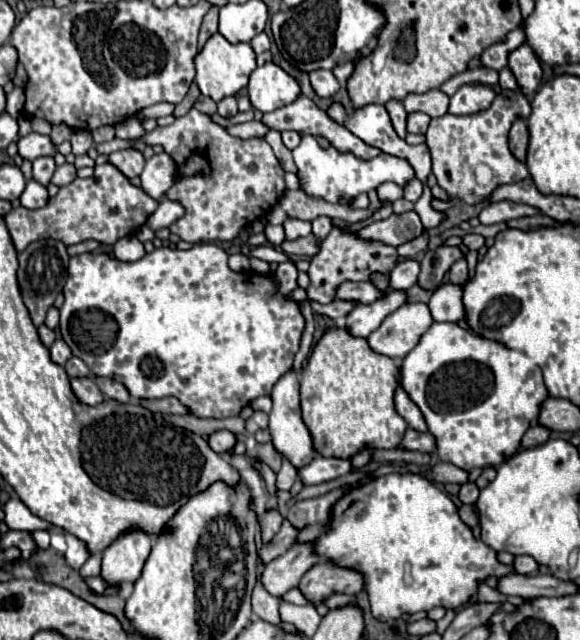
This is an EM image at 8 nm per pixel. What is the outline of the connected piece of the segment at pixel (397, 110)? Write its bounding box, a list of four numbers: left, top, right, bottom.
[385,100,409,138]

